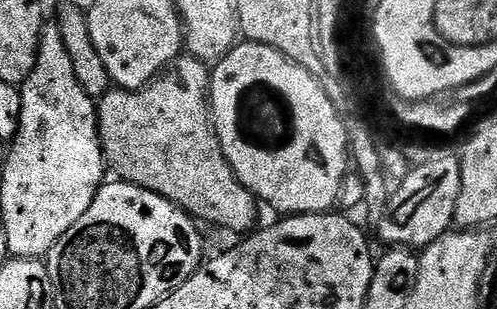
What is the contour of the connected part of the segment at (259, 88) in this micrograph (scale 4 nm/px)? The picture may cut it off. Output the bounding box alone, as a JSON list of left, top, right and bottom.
[210,40,350,215]

